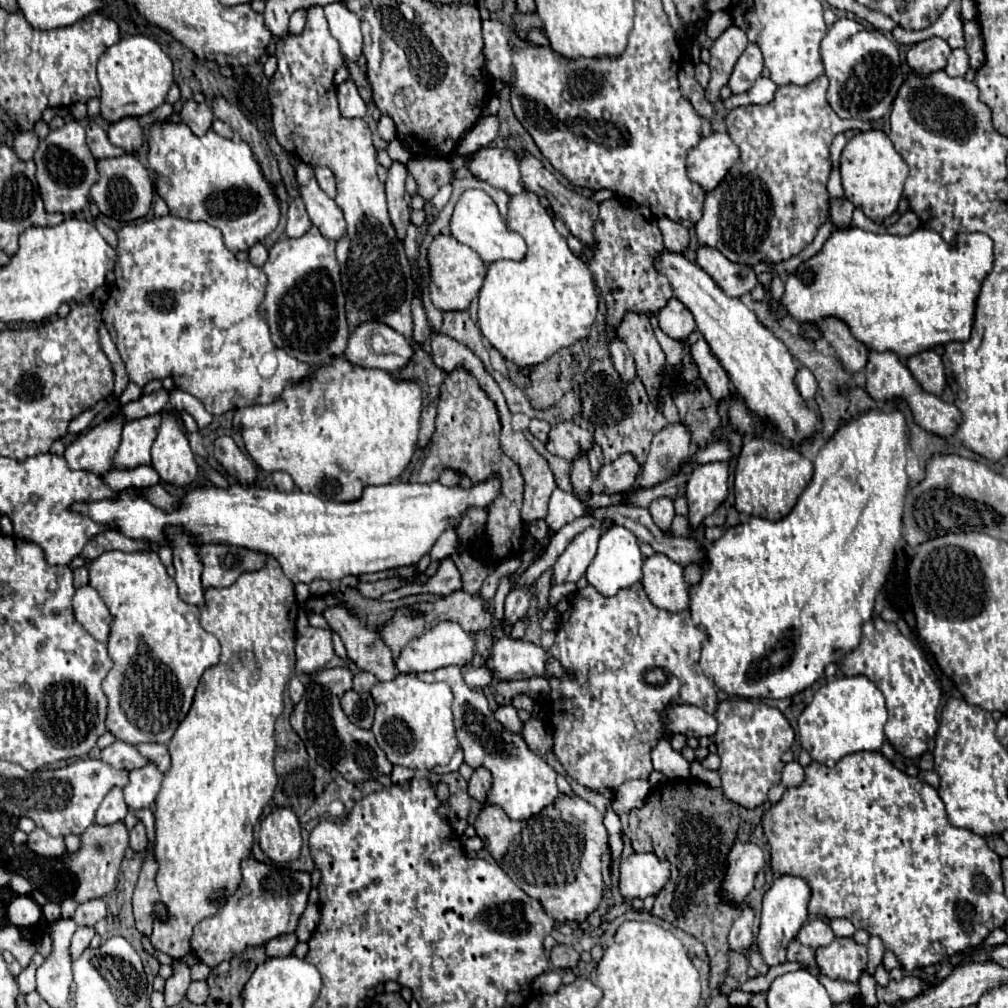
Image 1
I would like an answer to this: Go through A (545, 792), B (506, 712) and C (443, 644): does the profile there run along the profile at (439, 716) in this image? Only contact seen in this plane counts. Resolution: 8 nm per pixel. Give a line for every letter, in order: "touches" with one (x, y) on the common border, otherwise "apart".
A: touches (451, 704)
B: apart
C: touches (406, 673)

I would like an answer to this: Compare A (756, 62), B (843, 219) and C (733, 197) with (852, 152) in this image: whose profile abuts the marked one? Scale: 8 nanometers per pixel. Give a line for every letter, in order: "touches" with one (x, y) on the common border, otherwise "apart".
A: apart
B: touches (850, 201)
C: touches (863, 131)

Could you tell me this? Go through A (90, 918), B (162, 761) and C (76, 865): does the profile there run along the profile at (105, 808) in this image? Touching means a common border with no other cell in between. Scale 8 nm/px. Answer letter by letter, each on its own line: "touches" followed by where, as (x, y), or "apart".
A: apart
B: apart
C: touches (108, 825)

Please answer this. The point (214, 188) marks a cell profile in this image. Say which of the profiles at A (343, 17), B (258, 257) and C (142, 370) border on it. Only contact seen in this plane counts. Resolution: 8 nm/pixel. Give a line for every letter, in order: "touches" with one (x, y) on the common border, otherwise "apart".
A: apart
B: touches (254, 245)
C: touches (211, 225)

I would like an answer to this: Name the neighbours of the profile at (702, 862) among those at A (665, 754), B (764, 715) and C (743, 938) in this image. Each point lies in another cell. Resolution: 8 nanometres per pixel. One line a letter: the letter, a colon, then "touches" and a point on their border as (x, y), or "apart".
A: touches (679, 778)
B: touches (728, 797)
C: touches (730, 929)

